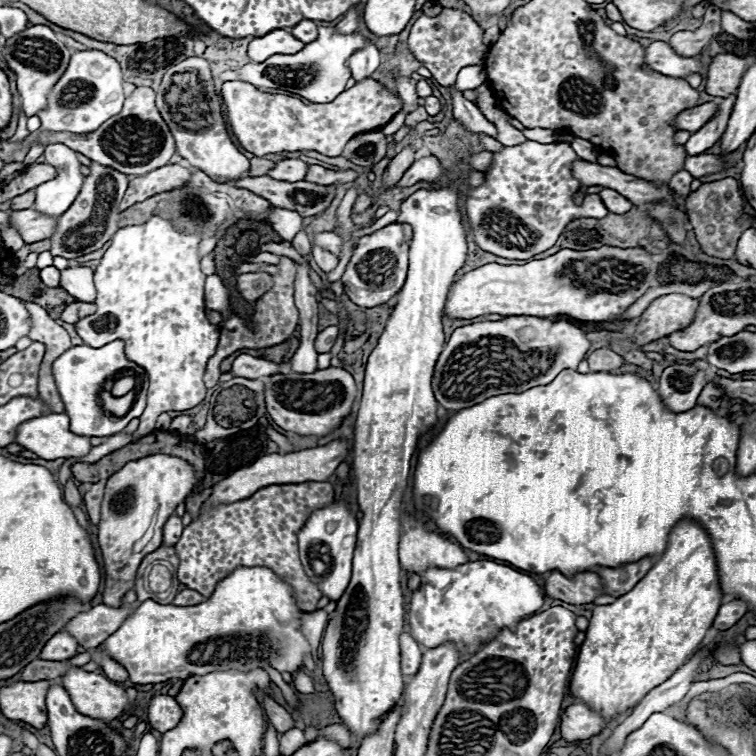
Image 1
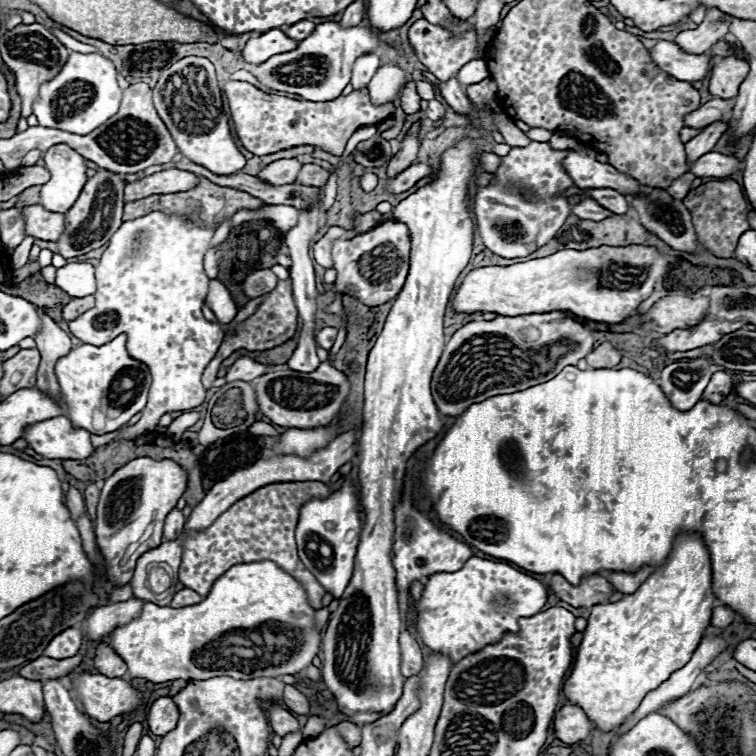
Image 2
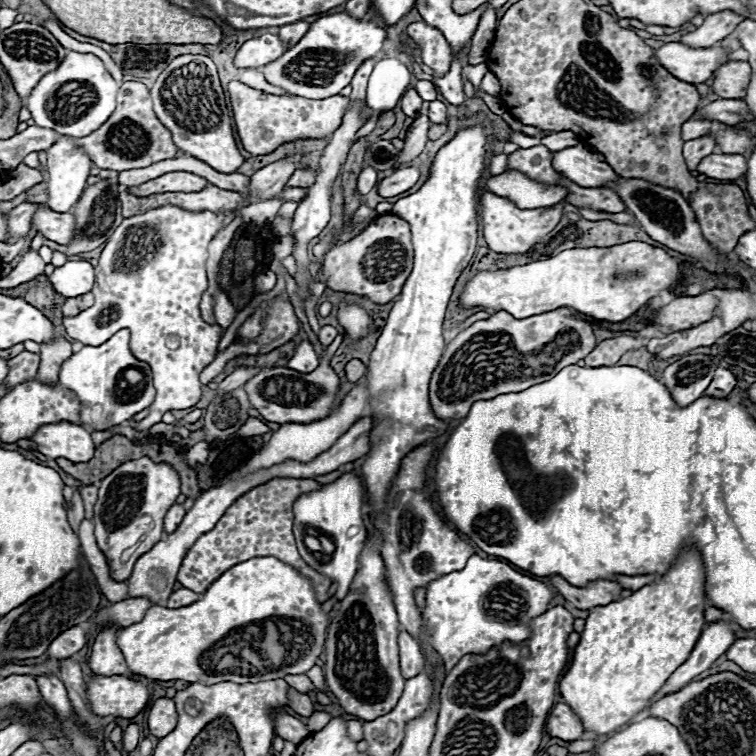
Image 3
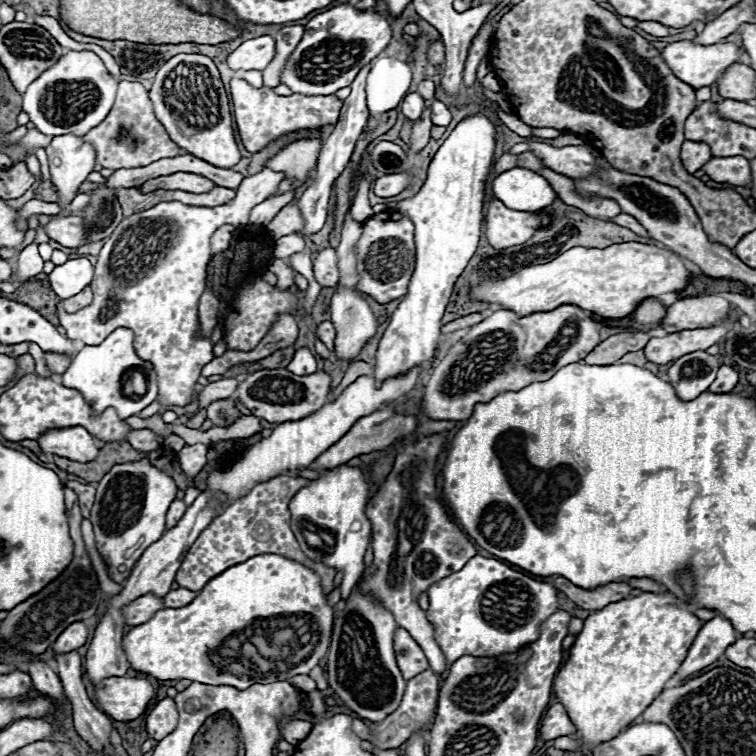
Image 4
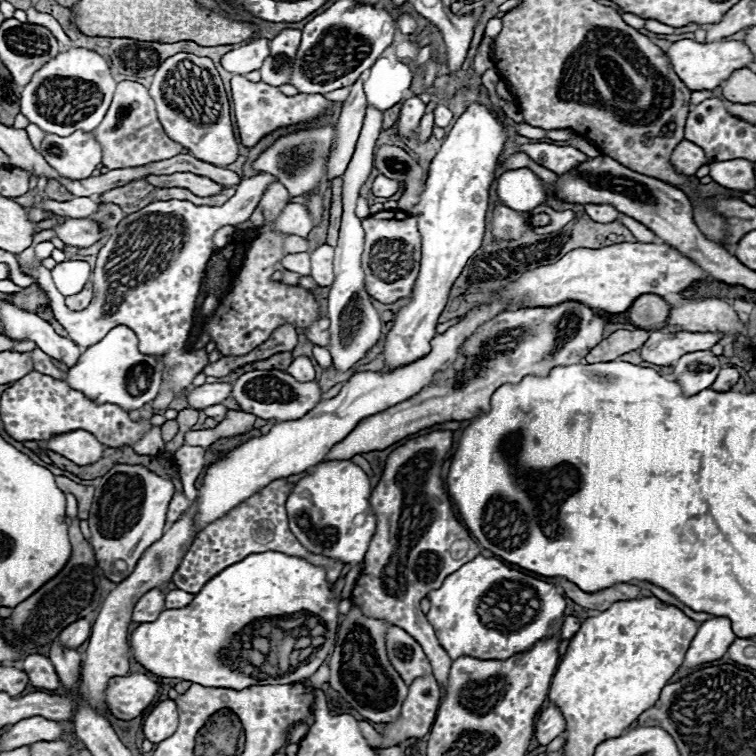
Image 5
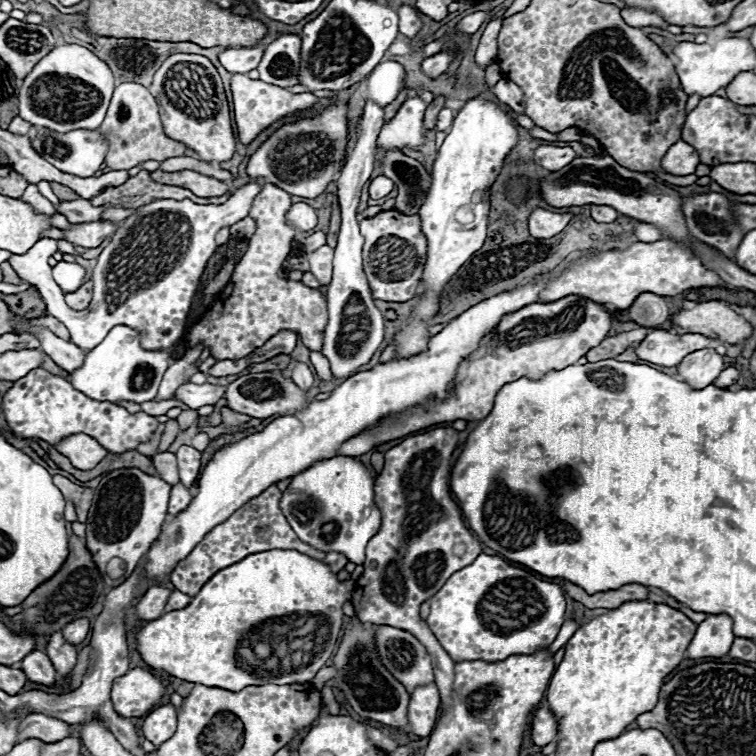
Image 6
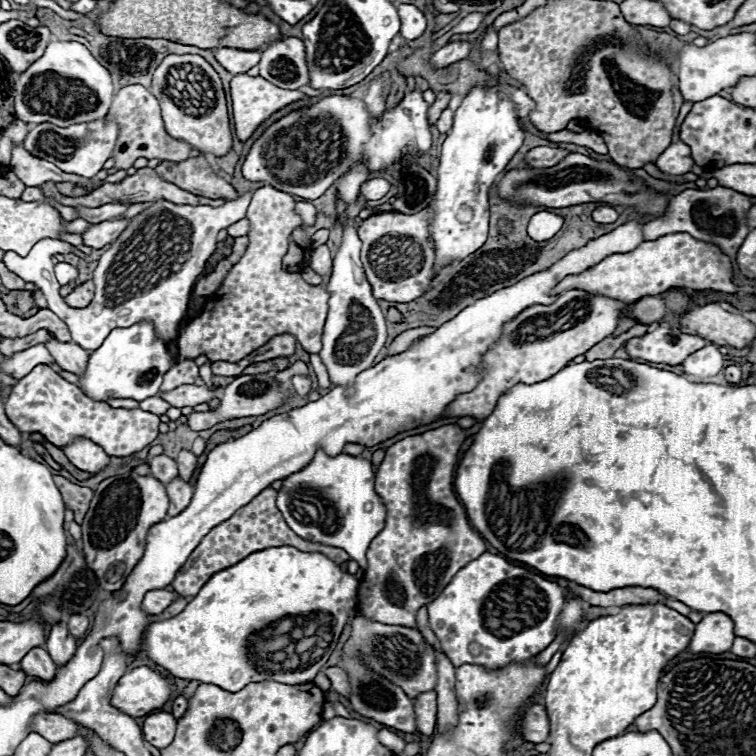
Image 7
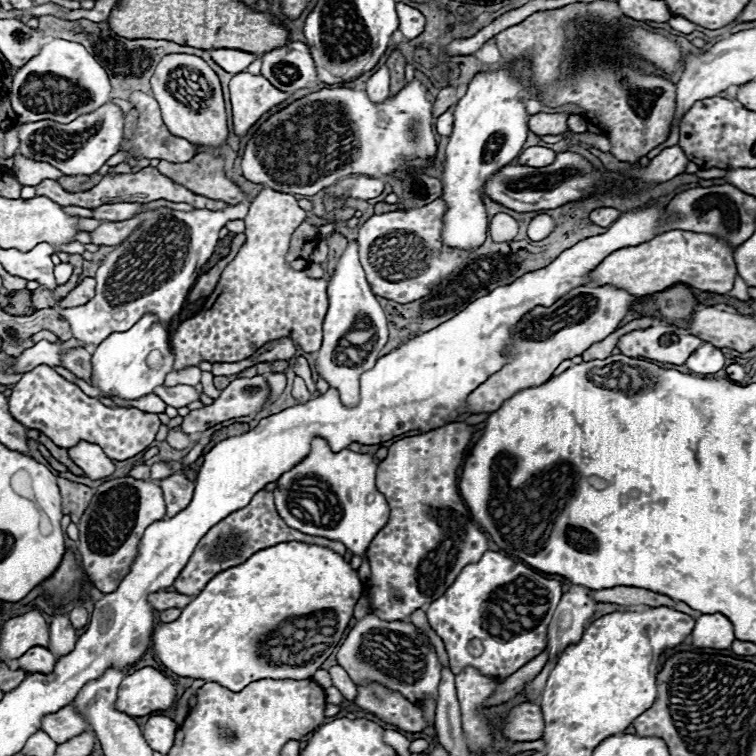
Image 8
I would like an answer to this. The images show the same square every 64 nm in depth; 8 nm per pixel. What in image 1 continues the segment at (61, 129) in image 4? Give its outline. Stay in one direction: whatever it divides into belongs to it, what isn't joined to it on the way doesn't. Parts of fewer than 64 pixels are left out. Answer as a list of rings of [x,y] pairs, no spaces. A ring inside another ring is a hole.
[[[82,50],[72,54],[66,72],[48,94],[46,108],[36,116],[42,120],[42,130],[88,134],[104,124],[110,116],[116,116],[122,110],[122,102],[124,90],[120,64],[100,50]]]

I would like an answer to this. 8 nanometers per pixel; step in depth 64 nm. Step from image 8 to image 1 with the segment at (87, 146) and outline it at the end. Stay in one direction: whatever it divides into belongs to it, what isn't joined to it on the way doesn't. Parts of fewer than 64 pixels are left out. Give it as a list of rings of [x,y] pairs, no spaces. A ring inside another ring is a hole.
[[[64,144],[46,146],[44,158],[46,164],[56,168],[56,178],[36,188],[34,208],[38,208],[38,212],[46,212],[46,216],[62,216],[82,188],[82,162],[78,160],[78,152],[66,148]]]

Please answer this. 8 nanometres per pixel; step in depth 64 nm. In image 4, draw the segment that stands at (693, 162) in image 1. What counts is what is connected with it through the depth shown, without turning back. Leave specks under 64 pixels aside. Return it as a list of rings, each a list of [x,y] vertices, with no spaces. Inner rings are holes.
[[[732,156],[732,158],[710,158],[702,170],[720,184],[730,186],[750,186],[752,184],[752,172],[750,172],[750,160],[744,156]]]

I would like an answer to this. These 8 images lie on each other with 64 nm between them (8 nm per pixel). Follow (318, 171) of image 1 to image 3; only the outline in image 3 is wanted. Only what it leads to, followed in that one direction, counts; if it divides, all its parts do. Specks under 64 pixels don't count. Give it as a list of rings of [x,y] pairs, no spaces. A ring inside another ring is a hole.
[[[302,168],[302,170],[296,170],[290,180],[286,182],[286,188],[296,188],[296,186],[310,186],[314,184],[314,176],[316,172],[310,170],[310,168]]]

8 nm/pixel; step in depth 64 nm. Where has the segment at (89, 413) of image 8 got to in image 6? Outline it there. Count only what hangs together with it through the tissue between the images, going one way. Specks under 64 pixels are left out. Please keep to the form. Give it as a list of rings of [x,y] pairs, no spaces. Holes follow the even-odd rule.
[[[34,368],[24,378],[16,380],[14,386],[2,396],[2,410],[6,422],[18,438],[42,438],[48,444],[58,444],[74,432],[86,432],[94,436],[108,452],[128,452],[136,450],[140,444],[152,440],[158,420],[146,412],[130,414],[126,408],[112,402],[96,402],[78,392],[68,380],[46,372],[44,368]]]

